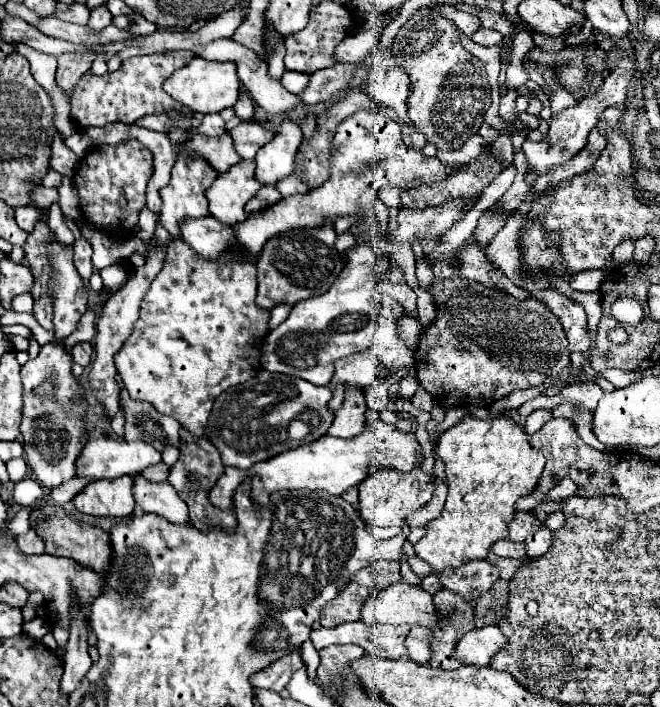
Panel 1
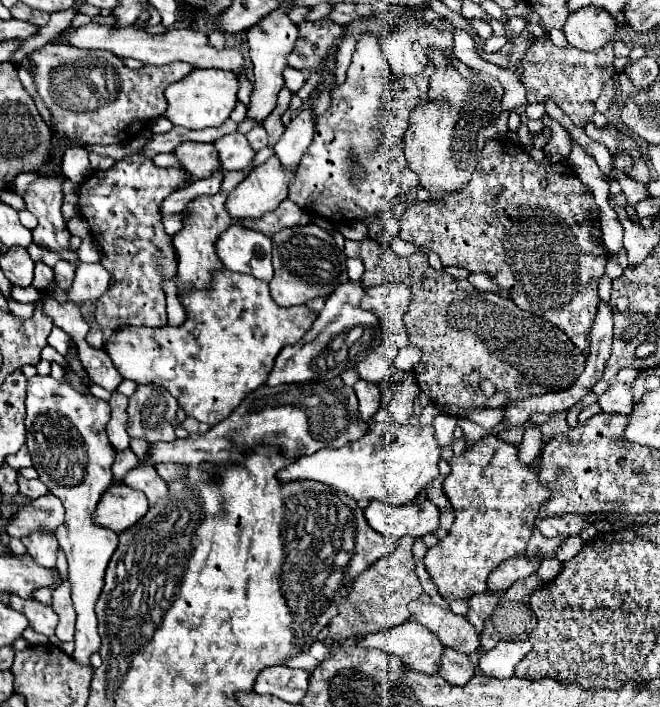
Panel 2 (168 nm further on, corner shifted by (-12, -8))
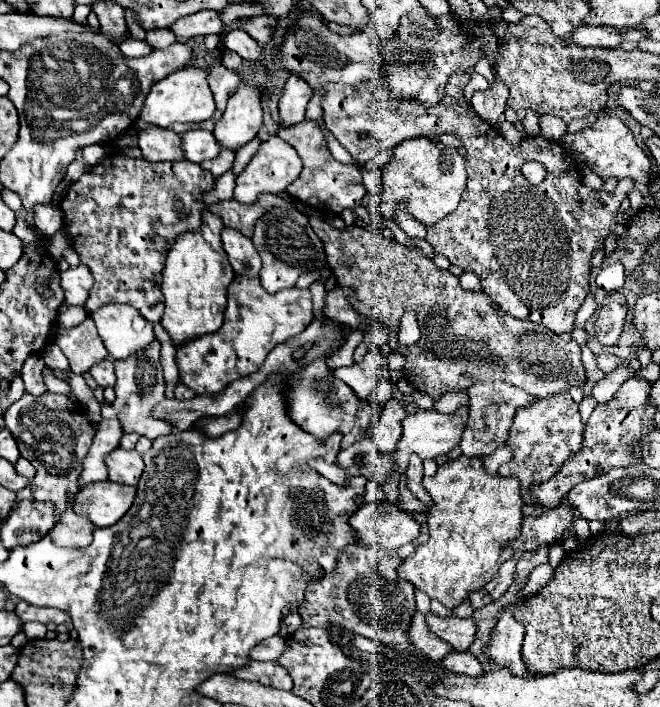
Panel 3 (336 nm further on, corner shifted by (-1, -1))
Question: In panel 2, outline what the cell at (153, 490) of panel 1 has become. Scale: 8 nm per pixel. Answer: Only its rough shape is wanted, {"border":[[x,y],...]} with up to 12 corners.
{"border":[[132,467],[124,485],[154,505],[168,487],[154,467]]}

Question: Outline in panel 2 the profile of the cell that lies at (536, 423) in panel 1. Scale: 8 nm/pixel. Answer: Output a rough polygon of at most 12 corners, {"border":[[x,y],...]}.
{"border":[[526,427],[518,445],[520,461],[532,463],[540,455],[542,433]]}

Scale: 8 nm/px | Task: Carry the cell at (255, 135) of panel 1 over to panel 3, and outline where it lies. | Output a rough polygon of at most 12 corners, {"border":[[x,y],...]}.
{"border":[[207,130],[181,134],[185,158],[197,164],[217,158],[221,144]]}

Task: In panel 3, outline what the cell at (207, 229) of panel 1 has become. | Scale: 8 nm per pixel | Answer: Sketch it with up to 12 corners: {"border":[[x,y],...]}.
{"border":[[221,230],[223,250],[237,276],[259,276],[261,256],[251,238]]}

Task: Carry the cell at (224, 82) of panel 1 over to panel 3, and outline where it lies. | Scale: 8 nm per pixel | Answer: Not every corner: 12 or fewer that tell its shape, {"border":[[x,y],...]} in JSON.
{"border":[[187,66],[153,84],[139,118],[159,128],[209,120],[205,68]]}

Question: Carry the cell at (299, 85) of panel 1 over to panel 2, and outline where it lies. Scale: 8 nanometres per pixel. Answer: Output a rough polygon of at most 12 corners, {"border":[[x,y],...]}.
{"border":[[284,69],[284,85],[292,93],[304,85],[304,73]]}

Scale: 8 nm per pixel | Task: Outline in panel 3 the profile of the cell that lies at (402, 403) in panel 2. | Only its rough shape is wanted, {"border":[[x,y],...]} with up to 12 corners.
{"border":[[402,406],[381,410],[379,420],[369,428],[381,452],[397,448]]}

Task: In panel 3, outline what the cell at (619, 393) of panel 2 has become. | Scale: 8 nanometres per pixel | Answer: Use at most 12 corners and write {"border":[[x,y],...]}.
{"border":[[617,366],[595,386],[597,402],[609,402],[625,380],[635,376],[629,366]]}

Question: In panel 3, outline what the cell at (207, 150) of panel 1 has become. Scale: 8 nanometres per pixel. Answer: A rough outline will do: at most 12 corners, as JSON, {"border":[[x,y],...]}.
{"border":[[157,126],[139,132],[149,162],[185,158],[181,136]]}

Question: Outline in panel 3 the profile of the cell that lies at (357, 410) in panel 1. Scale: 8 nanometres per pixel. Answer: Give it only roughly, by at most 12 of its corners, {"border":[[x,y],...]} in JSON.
{"border":[[381,352],[335,370],[357,398],[367,400],[381,378]]}

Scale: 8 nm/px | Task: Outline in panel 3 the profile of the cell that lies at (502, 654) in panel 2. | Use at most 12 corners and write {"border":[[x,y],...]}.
{"border":[[505,612],[487,654],[517,676],[533,676],[521,658],[525,628]]}

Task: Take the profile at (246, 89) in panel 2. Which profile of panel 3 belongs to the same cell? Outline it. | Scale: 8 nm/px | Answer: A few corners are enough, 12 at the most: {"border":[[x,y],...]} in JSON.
{"border":[[223,52],[221,64],[227,70],[237,72],[241,66],[241,56],[231,52]]}

